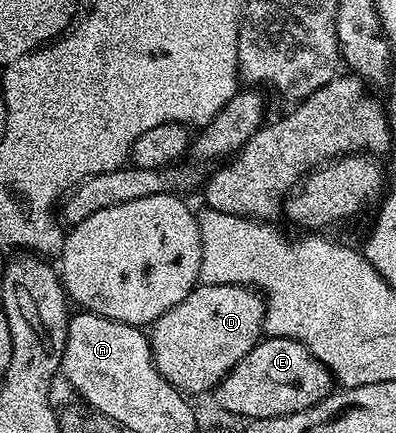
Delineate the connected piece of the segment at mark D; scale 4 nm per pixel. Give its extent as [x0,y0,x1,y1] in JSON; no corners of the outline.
[150,284,266,395]

